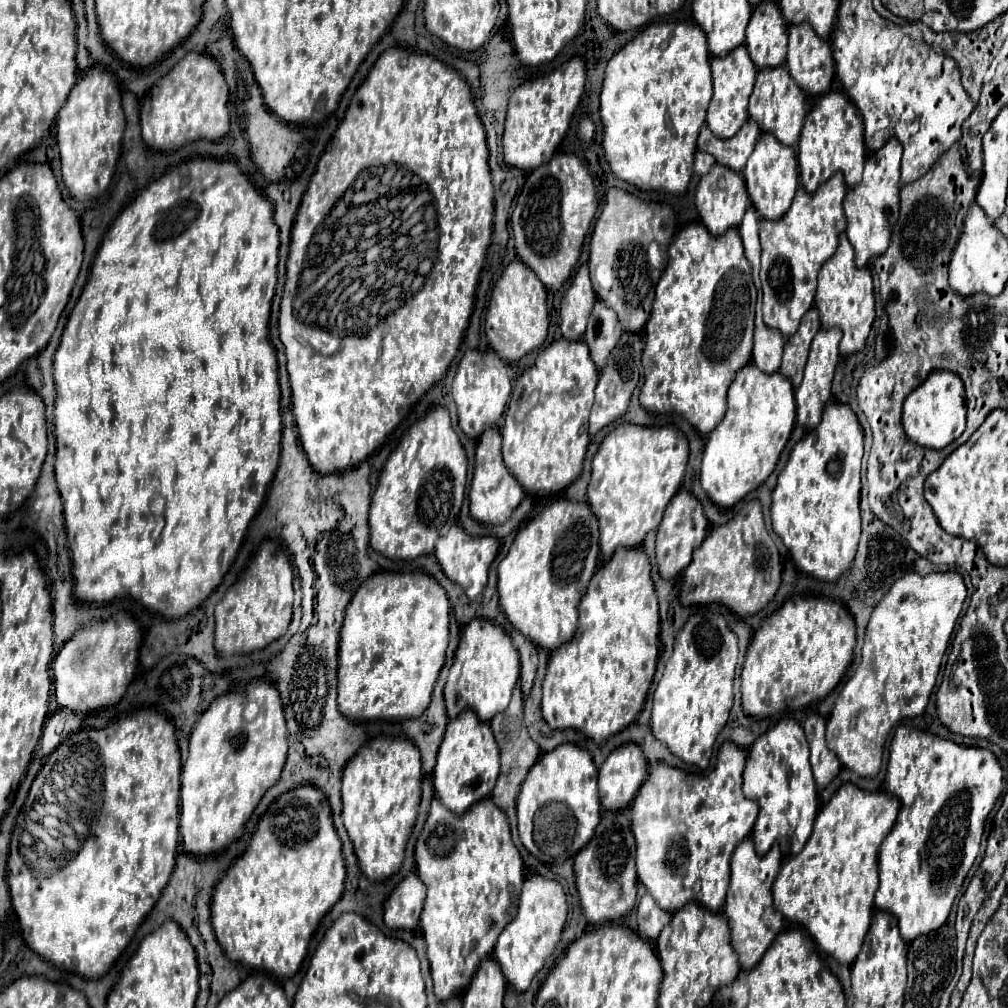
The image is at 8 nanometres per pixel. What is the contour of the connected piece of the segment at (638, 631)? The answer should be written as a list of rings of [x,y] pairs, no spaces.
[[[643,547],[619,549],[591,579],[579,603],[577,635],[551,653],[543,681],[541,711],[551,729],[579,729],[591,741],[601,743],[629,727],[643,709],[659,657],[659,607],[651,581],[651,563]]]

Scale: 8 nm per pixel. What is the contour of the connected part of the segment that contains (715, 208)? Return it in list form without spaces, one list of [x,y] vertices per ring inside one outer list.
[[[715,163],[711,167],[711,171],[699,181],[699,187],[695,191],[695,207],[699,211],[701,223],[707,227],[707,231],[713,237],[723,235],[731,227],[739,227],[747,207],[751,207],[749,195],[747,195],[745,183],[743,183],[743,177],[741,175],[731,175],[731,171],[727,171],[727,167],[719,167]]]

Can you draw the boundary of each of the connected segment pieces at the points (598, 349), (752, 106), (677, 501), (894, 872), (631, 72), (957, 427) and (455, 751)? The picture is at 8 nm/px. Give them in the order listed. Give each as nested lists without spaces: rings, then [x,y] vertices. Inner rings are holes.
[[[595,301],[595,311],[585,331],[585,343],[589,345],[591,357],[599,369],[605,369],[611,351],[621,339],[621,333],[623,329],[619,327],[619,319],[615,319],[615,313],[609,307],[603,307],[603,303]]]
[[[775,67],[775,69],[763,69],[757,75],[755,89],[749,99],[749,119],[753,119],[763,133],[775,135],[775,139],[787,147],[797,145],[803,121],[807,117],[807,105],[805,95],[799,91],[791,75],[787,75],[787,67]]]
[[[679,491],[667,505],[661,527],[657,529],[657,567],[663,579],[675,579],[691,563],[693,551],[703,543],[709,529],[709,521],[703,513],[701,503],[687,491]]]
[[[901,725],[895,729],[889,745],[885,791],[899,799],[901,809],[893,829],[883,839],[879,849],[881,883],[875,893],[875,907],[897,917],[905,943],[911,943],[915,937],[937,931],[945,925],[963,881],[979,855],[985,819],[995,807],[1001,789],[1003,771],[997,757],[989,749],[963,747],[915,727]]]
[[[653,23],[645,31],[641,31],[617,55],[613,55],[613,59],[607,65],[605,81],[603,81],[603,89],[601,89],[601,99],[603,99],[603,105],[599,109],[601,123],[603,123],[603,141],[601,143],[603,143],[603,153],[605,153],[605,159],[611,167],[611,171],[621,181],[631,183],[641,191],[667,191],[673,195],[683,195],[687,191],[689,181],[691,181],[693,159],[695,159],[695,151],[697,151],[697,137],[699,137],[699,129],[705,123],[705,113],[707,113],[707,107],[711,101],[711,93],[713,93],[713,83],[711,83],[711,69],[709,69],[709,51],[707,51],[705,33],[699,29],[699,25],[693,25],[693,23]]]
[[[931,371],[931,375],[907,395],[903,405],[903,427],[913,443],[943,449],[965,431],[965,385],[953,371]]]
[[[465,711],[455,721],[449,721],[447,735],[443,737],[437,755],[437,765],[433,769],[433,785],[439,801],[455,815],[463,815],[477,801],[491,795],[497,775],[499,747],[495,743],[489,723],[481,723],[473,711]]]

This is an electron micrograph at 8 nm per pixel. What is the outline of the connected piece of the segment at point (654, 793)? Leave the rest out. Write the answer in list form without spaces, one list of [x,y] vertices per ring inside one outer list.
[[[723,743],[717,765],[709,775],[689,775],[665,763],[651,765],[651,775],[643,783],[643,791],[631,805],[631,829],[637,841],[637,879],[647,887],[655,903],[673,913],[685,903],[701,903],[709,911],[721,911],[729,887],[729,861],[735,847],[751,835],[757,803],[741,795],[741,775],[745,769],[745,751],[735,743]]]

